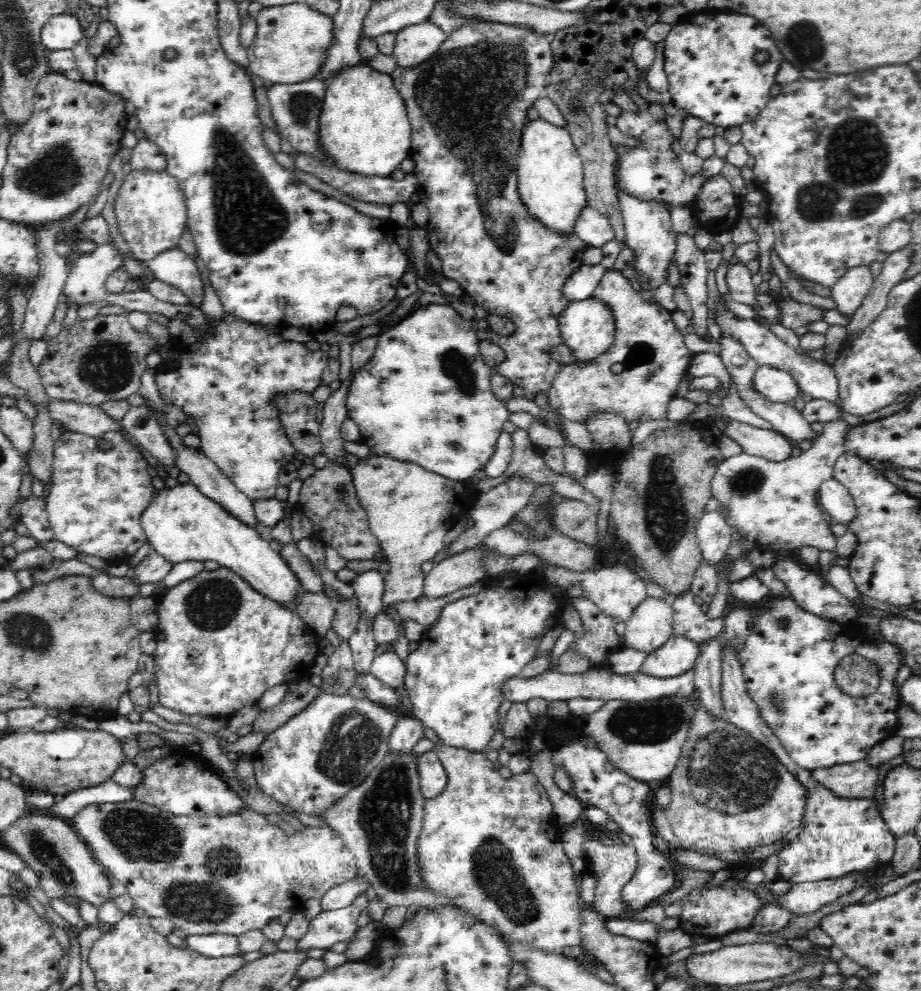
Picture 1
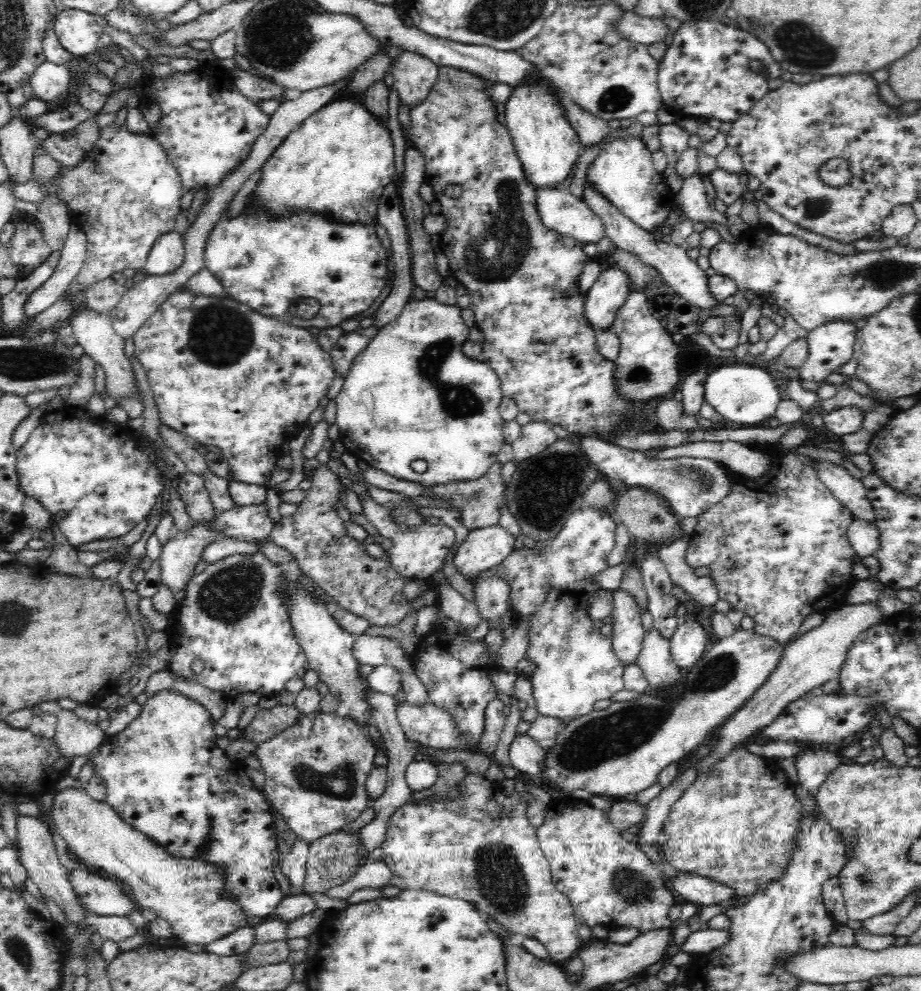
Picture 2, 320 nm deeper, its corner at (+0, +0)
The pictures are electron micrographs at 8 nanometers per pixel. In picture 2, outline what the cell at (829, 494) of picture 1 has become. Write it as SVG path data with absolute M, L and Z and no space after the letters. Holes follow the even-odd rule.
M853 517L853 523L848 528L848 539L860 559L874 557L880 550L880 531L875 523Z

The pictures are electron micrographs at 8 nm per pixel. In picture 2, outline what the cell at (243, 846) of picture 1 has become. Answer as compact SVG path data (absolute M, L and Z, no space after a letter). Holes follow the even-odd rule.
M81 785L80 787L72 786L62 788L62 790L54 790L54 796L52 798L51 805L50 813L55 824L55 830L66 841L67 848L70 848L79 858L79 860L82 863L88 865L90 868L101 871L105 876L108 876L113 880L130 884L130 888L133 890L130 893L130 896L135 901L136 906L138 908L151 908L154 910L154 912L156 912L158 917L167 920L172 927L173 936L177 937L179 940L182 940L187 946L199 944L207 947L210 943L213 943L215 940L221 939L222 937L228 936L230 933L238 930L240 927L249 926L247 914L242 911L242 907L240 907L240 905L238 905L234 899L230 899L230 897L224 897L224 895L222 895L222 875L218 873L218 867L216 867L216 865L212 865L212 863L206 863L206 861L182 859L166 853L164 849L160 848L160 846L156 845L154 841L150 840L150 837L144 836L144 834L140 833L140 831L126 824L126 821L124 821L124 819L122 819L113 810L113 808L110 807L108 803L106 803L106 801L102 802L94 800L86 792L84 785Z

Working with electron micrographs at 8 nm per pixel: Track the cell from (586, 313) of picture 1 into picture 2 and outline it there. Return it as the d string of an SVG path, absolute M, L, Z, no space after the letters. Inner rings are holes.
M617 264L601 270L585 295L585 317L597 331L612 327L614 314L631 293L629 278Z

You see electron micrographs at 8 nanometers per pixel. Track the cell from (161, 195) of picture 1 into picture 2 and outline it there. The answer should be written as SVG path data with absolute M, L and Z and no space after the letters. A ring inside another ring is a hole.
M113 122L104 128L100 127L99 133L94 147L82 152L82 158L76 162L76 166L64 166L60 163L56 176L52 178L52 191L46 191L46 187L38 183L35 176L14 188L14 197L18 201L39 205L46 200L55 200L65 204L71 222L77 224L87 236L87 255L80 272L64 292L66 301L82 297L93 284L112 277L116 272L123 273L128 268L136 271L143 268L154 240L174 230L176 214L180 212L180 202L184 194L182 182L174 165L168 160L163 146L152 134L134 134L128 131L126 122L122 126L116 126Z

